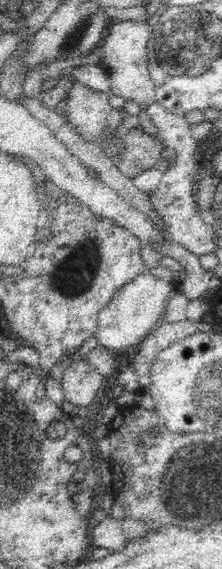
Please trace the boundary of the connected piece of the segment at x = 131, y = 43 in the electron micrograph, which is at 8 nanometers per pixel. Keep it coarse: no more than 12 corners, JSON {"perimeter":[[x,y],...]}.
{"perimeter":[[110,20],[100,42],[110,93],[155,102],[152,26]]}

